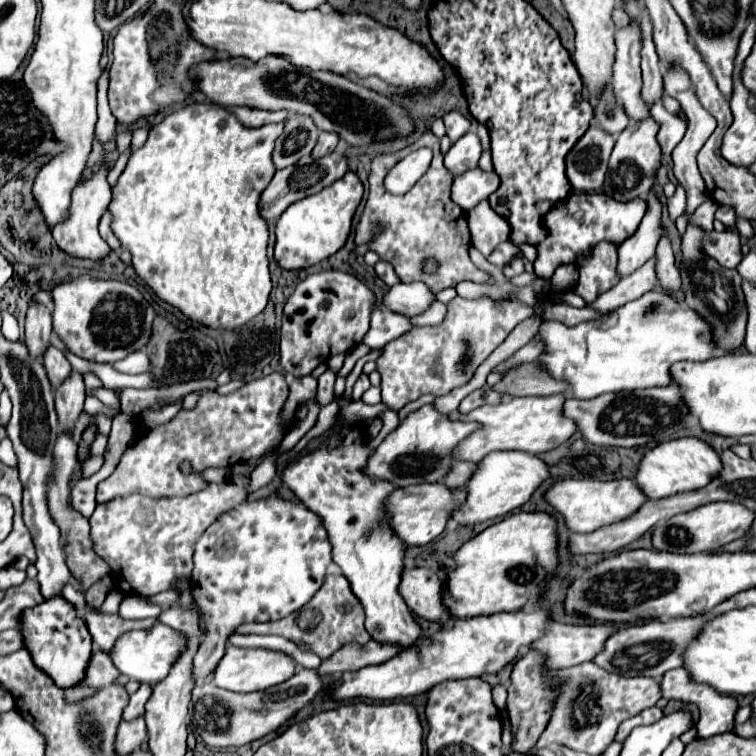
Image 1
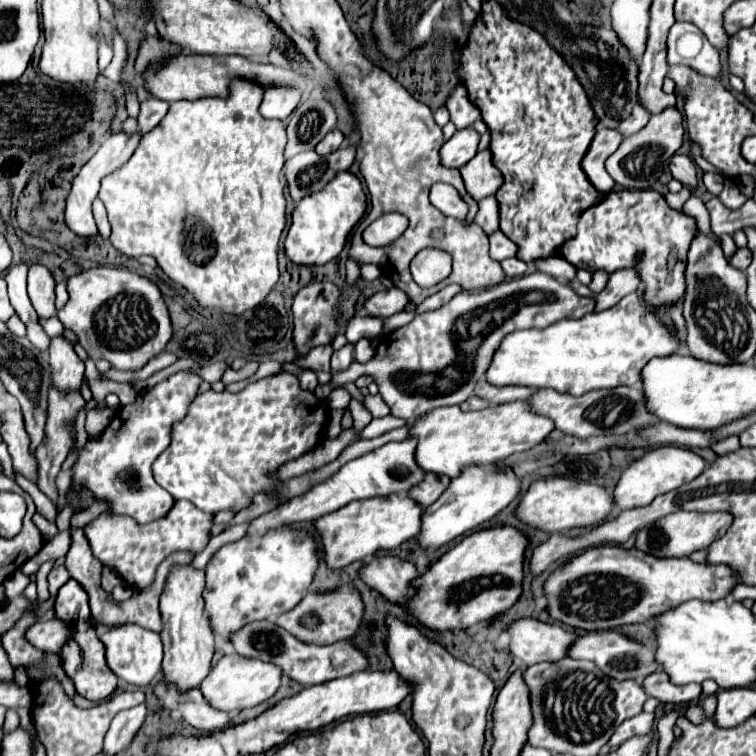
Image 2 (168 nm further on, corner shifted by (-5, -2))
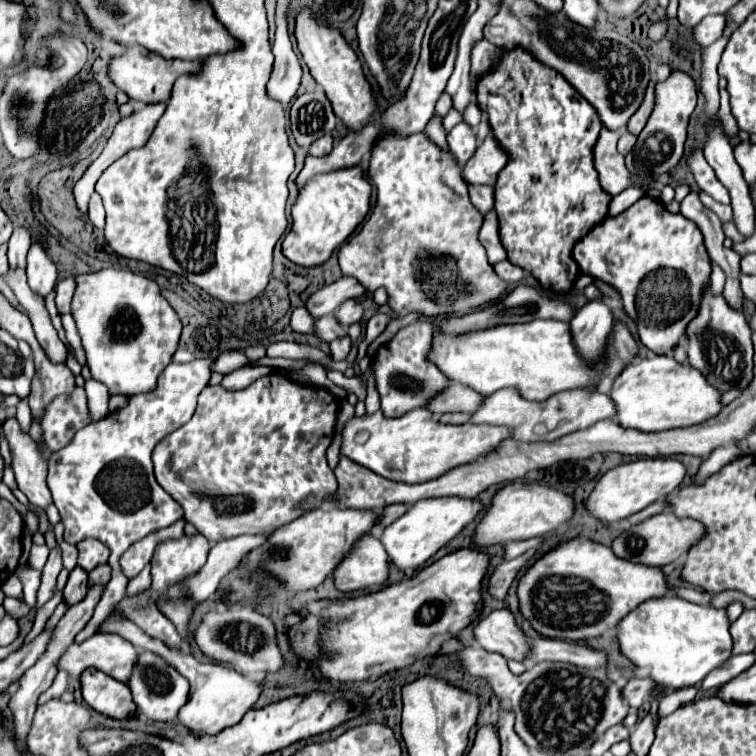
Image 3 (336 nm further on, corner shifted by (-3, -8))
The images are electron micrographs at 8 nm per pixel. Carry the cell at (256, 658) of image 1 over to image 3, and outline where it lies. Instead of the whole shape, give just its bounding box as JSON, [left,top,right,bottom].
[97,616,263,734]

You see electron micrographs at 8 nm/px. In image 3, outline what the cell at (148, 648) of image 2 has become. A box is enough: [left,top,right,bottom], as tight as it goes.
[59,634,135,684]

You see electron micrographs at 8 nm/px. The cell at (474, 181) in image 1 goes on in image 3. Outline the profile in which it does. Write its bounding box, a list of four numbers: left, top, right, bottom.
[463,134,507,186]

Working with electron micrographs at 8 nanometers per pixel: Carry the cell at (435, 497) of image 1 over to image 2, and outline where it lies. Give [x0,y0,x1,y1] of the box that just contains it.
[313,494,421,570]

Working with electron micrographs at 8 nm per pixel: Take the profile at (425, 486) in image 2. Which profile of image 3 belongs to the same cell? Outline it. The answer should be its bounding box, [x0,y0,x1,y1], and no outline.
[381,504,407,528]

